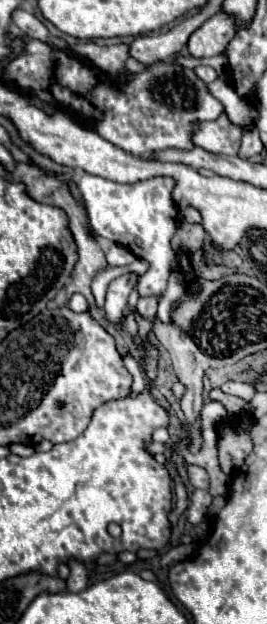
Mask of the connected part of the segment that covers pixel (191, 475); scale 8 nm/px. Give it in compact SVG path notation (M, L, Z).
M188 466L188 480L194 488L200 488L200 490L208 488L208 472L200 466Z

